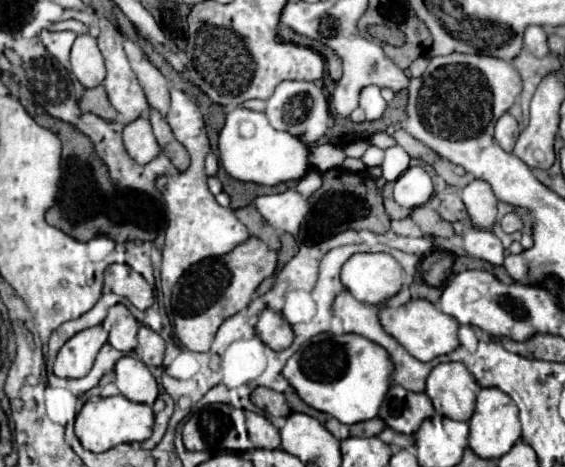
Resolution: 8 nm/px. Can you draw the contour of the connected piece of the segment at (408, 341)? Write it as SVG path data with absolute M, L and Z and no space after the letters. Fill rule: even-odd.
M423 298L409 300L403 306L383 306L383 308L379 308L379 324L413 358L417 358L421 362L429 362L429 360L437 358L437 356L453 352L459 346L459 340L457 340L459 322L453 316L447 316L441 310L437 310L431 302L427 302Z

